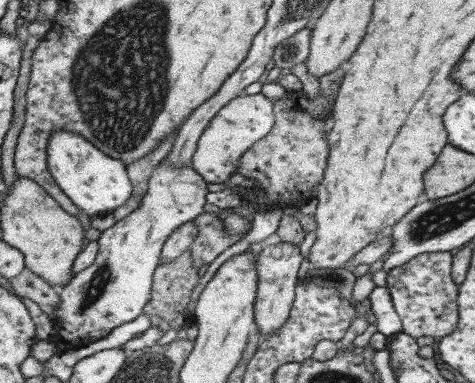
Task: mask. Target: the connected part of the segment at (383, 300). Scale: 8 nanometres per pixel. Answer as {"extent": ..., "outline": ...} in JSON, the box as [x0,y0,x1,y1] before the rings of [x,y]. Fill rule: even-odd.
{"extent":[367,286,402,336],"outline":[[[376,286],[367,298],[370,300],[372,314],[376,318],[377,332],[389,336],[402,331],[402,321],[386,288]]]}

